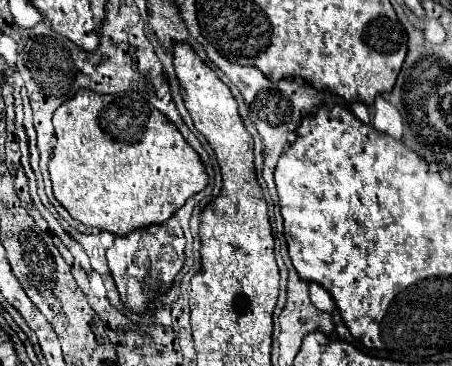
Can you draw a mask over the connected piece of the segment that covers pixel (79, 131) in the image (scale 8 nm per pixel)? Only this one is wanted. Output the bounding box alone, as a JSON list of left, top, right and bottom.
[49,88,207,236]

